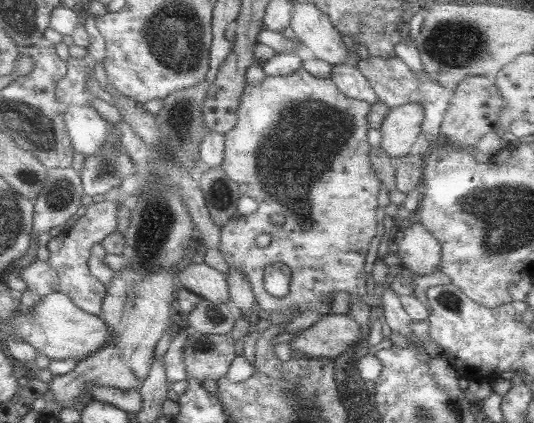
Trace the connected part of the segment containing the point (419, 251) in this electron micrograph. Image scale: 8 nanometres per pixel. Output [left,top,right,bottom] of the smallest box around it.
[398,221,444,277]

